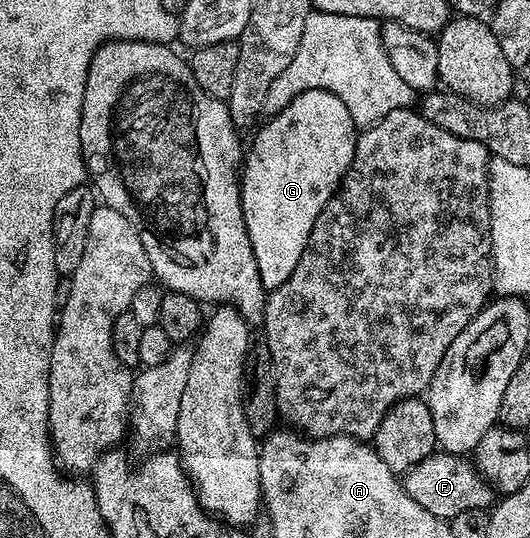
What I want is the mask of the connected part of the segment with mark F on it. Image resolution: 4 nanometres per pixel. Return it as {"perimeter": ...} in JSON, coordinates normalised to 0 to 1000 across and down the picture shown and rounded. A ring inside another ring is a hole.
{"perimeter":[[[819,838],[815,848],[798,851],[798,859],[762,879],[760,898],[768,918],[775,918],[775,926],[798,941],[798,948],[842,970],[874,955],[874,948],[921,946],[934,929],[930,907],[908,887],[894,857],[877,848],[858,848],[853,840]]]}

